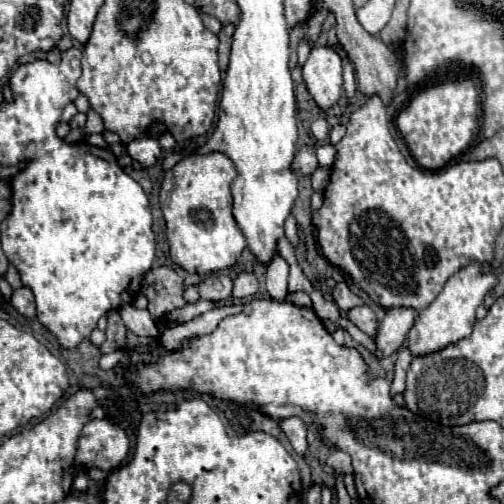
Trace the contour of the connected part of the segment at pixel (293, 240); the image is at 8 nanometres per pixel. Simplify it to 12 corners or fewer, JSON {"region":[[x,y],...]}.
{"region":[[293,215],[285,223],[285,237],[299,245],[299,229]]}

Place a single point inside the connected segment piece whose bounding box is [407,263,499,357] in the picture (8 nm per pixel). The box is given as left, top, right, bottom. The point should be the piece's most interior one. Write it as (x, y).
(450, 317)

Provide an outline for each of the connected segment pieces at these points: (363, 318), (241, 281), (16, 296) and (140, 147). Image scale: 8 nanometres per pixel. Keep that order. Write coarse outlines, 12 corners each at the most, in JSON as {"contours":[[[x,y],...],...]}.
{"contours":[[[367,305],[347,313],[363,333],[377,335],[377,315]],[[239,273],[233,297],[247,299],[257,293],[257,277]],[[29,287],[11,295],[11,305],[25,317],[35,315],[35,299]],[[151,137],[135,139],[127,153],[143,167],[161,159],[161,147]]]}

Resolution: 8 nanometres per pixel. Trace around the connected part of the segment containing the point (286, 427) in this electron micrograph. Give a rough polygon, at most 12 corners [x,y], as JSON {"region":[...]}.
{"region":[[299,417],[281,421],[281,429],[303,457],[307,451],[307,427]]}

